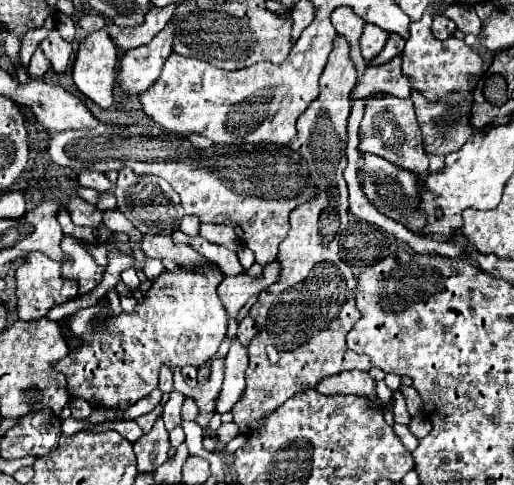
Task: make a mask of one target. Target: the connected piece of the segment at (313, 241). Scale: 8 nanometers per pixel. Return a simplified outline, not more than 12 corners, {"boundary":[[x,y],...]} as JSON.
{"boundary":[[340,35],[290,147],[314,197],[250,315],[242,433],[340,371],[368,371],[340,255],[356,69]]}

